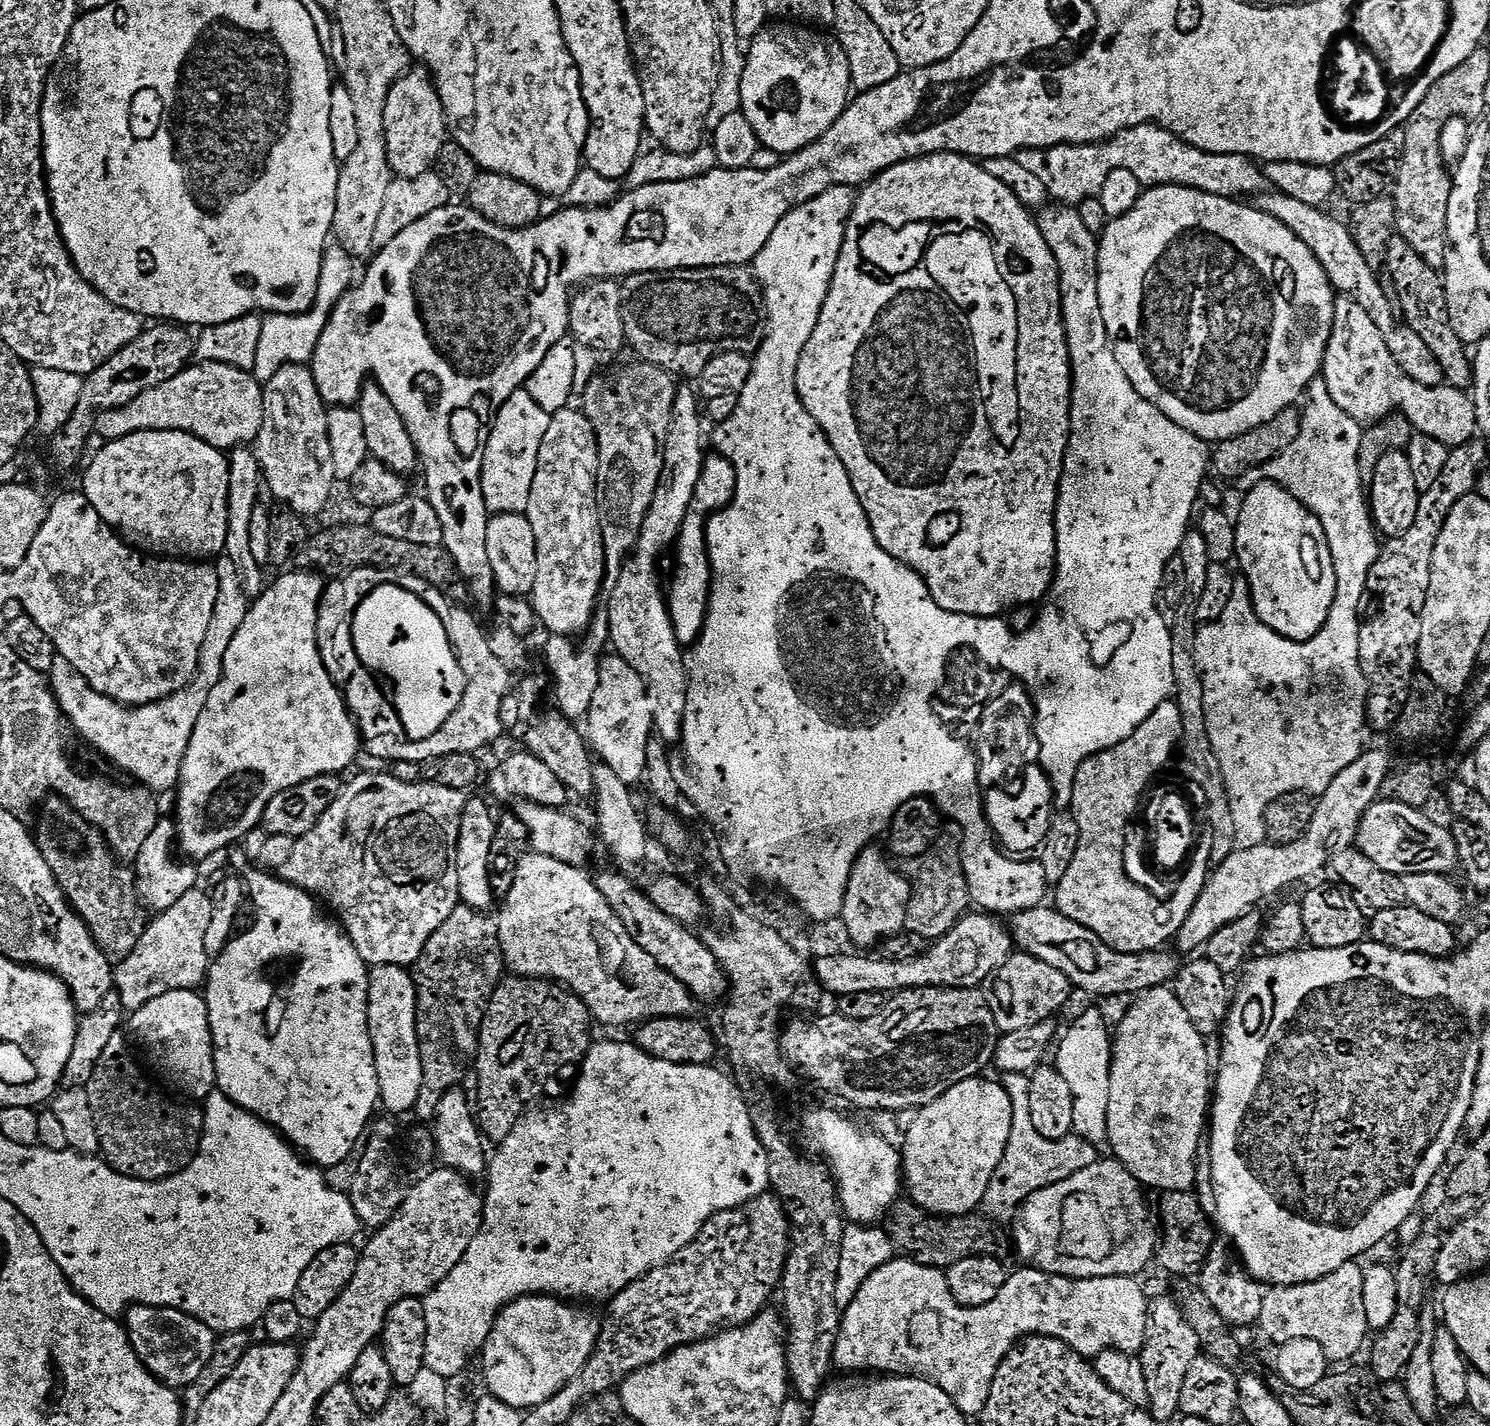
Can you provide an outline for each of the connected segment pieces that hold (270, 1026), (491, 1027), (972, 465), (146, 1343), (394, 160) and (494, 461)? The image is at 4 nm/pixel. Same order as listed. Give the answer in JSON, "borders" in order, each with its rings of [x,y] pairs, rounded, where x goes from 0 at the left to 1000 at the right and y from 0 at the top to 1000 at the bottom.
{"borders":[[[[177,610],[174,611],[176,612],[172,612],[165,617],[166,628],[168,629],[168,633],[169,631],[172,633],[172,649],[167,654],[162,654],[163,653],[162,653],[160,655],[156,656],[153,663],[149,666],[149,669],[142,674],[140,680],[138,701],[140,702],[140,713],[142,720],[145,759],[147,765],[154,769],[160,777],[170,781],[178,788],[183,789],[194,802],[201,806],[207,814],[211,815],[215,820],[221,820],[220,819],[224,818],[225,816],[230,816],[236,807],[238,807],[237,809],[240,807],[243,797],[248,793],[248,786],[250,785],[250,779],[255,774],[252,737],[247,722],[248,679],[240,669],[234,654],[225,644],[223,644],[223,646],[217,645],[216,643],[212,642],[213,632],[210,629],[190,616],[185,617],[183,615],[185,614]]],[[[339,684],[328,701],[328,708],[325,709],[325,716],[322,720],[322,736],[319,738],[318,747],[319,769],[322,771],[321,788],[323,795],[328,800],[337,800],[342,795],[342,792],[345,792],[350,783],[357,776],[354,774],[359,773],[365,759],[375,749],[379,749],[381,746],[387,748],[391,744],[392,740],[397,736],[399,731],[397,721],[399,721],[397,710],[381,693],[365,686]]],[[[628,107],[628,107],[628,107],[628,108],[626,108],[626,109],[626,109],[626,109],[617,109],[617,110],[616,110],[616,112],[615,112],[615,112],[607,112],[607,113],[606,113],[606,114],[605,114],[605,115],[601,115],[601,116],[600,116],[600,116],[599,116],[599,118],[596,118],[596,119],[595,119],[595,120],[594,120],[594,121],[591,121],[591,121],[591,121],[591,123],[589,123],[589,123],[588,123],[588,124],[587,124],[587,125],[586,125],[586,126],[583,126],[583,127],[583,127],[583,128],[582,128],[582,129],[581,129],[581,130],[579,130],[579,132],[579,132],[579,134],[578,134],[578,135],[580,135],[580,135],[579,135],[579,136],[578,136],[578,137],[577,137],[577,135],[577,135],[577,137],[575,137],[575,137],[574,137],[574,138],[574,138],[574,140],[573,140],[573,142],[572,142],[572,144],[572,144],[572,152],[570,152],[570,153],[570,153],[570,154],[569,154],[569,158],[568,158],[568,160],[567,160],[567,161],[566,161],[566,169],[566,169],[566,170],[565,170],[565,175],[564,175],[564,176],[564,176],[564,180],[563,180],[563,181],[562,181],[562,184],[562,184],[562,184],[561,184],[561,189],[560,189],[560,189],[560,189],[560,192],[559,192],[559,193],[558,193],[558,200],[558,200],[558,201],[557,201],[557,203],[556,203],[556,204],[556,204],[556,208],[555,208],[555,209],[554,209],[554,212],[554,212],[554,212],[553,212],[553,214],[552,214],[552,215],[552,215],[552,220],[551,220],[551,221],[550,221],[550,222],[550,222],[550,223],[549,223],[549,229],[548,229],[548,229],[548,229],[548,231],[547,231],[547,231],[546,231],[546,234],[544,234],[544,240],[541,240],[541,245],[538,245],[538,251],[538,251],[538,252],[537,252],[537,253],[536,253],[536,254],[536,254],[536,259],[535,259],[535,260],[534,260],[534,275],[535,275],[535,276],[536,276],[536,276],[536,276],[536,277],[537,277],[537,281],[538,281],[538,282],[539,282],[539,283],[540,283],[540,284],[540,284],[540,285],[541,285],[541,288],[542,288],[542,288],[542,288],[542,290],[543,290],[543,290],[544,290],[544,292],[546,292],[546,292],[546,292],[546,293],[547,293],[547,294],[548,294],[548,295],[548,295],[548,296],[549,296],[549,297],[550,297],[550,301],[551,301],[551,302],[552,302],[552,302],[553,302],[553,303],[554,303],[554,304],[554,304],[554,305],[555,305],[555,306],[556,306],[556,309],[556,309],[556,310],[557,310],[557,311],[558,311],[558,311],[558,311],[558,312],[559,312],[559,313],[560,313],[560,316],[560,316],[560,316],[561,316],[561,318],[562,318],[562,318],[562,318],[562,320],[563,320],[563,320],[564,320],[564,321],[565,321],[565,325],[566,325],[566,326],[566,326],[566,327],[568,327],[568,330],[568,330],[568,330],[569,330],[569,332],[570,332],[570,332],[570,332],[570,338],[571,338],[571,339],[572,339],[572,340],[572,340],[572,341],[573,341],[573,344],[574,344],[574,344],[574,344],[574,346],[575,346],[575,346],[576,346],[576,349],[577,349],[577,350],[577,350],[577,351],[578,351],[578,352],[579,352],[579,355],[579,355],[579,356],[580,356],[580,357],[581,357],[581,358],[581,358],[581,360],[582,360],[582,361],[583,361],[583,365],[583,365],[583,366],[584,366],[584,369],[585,369],[585,370],[585,370],[585,371],[586,371],[586,372],[587,372],[587,377],[587,377],[587,378],[588,378],[588,379],[589,379],[589,380],[589,380],[589,383],[592,383],[592,386],[595,386],[595,388],[597,388],[597,389],[598,389],[598,390],[599,390],[599,391],[601,391],[601,392],[601,392],[601,393],[605,393],[605,394],[606,394],[606,396],[608,396],[608,396],[609,396],[609,398],[610,398],[610,398],[613,398],[613,400],[614,400],[614,401],[615,401],[615,403],[617,403],[617,404],[618,404],[618,405],[619,405],[619,407],[620,407],[620,407],[621,407],[621,408],[621,408],[621,411],[622,411],[622,412],[623,412],[623,413],[623,413],[623,414],[624,414],[624,417],[625,417],[625,417],[626,417],[626,419],[626,419],[626,419],[627,419],[627,422],[628,422],[628,423],[628,423],[628,424],[629,424],[629,424],[630,424],[630,426],[631,426],[631,426],[632,426],[632,427],[632,427],[632,428],[635,428],[635,428],[636,428],[636,429],[642,429],[642,430],[643,430],[643,431],[646,431],[646,432],[656,432],[656,433],[658,433],[658,433],[662,433],[662,432],[666,432],[666,433],[663,433],[663,433],[671,433],[671,433],[673,433],[673,432],[674,432],[674,431],[674,431],[674,431],[677,431],[677,430],[679,430],[679,429],[679,429],[679,428],[680,428],[680,428],[681,428],[681,427],[683,427],[683,426],[686,426],[686,426],[688,426],[688,425],[693,425],[693,424],[695,424],[695,424],[695,424],[695,423],[696,423],[696,422],[697,422],[697,421],[699,421],[699,421],[699,421],[699,420],[700,420],[700,419],[701,419],[701,419],[701,419],[701,418],[702,418],[702,417],[703,417],[703,416],[703,416],[703,414],[704,414],[704,412],[705,412],[705,411],[705,411],[705,410],[706,410],[706,407],[707,407],[707,406],[707,406],[707,405],[708,405],[708,401],[709,401],[709,372],[708,372],[708,366],[709,366],[709,353],[709,353],[709,352],[710,352],[710,349],[711,349],[711,344],[711,344],[711,336],[712,336],[712,335],[713,335],[713,332],[713,332],[713,324],[714,324],[714,322],[715,322],[715,321],[715,321],[715,318],[716,318],[716,314],[717,314],[717,308],[717,308],[717,307],[718,307],[718,304],[719,304],[719,304],[719,304],[719,264],[720,264],[720,263],[719,263],[719,249],[719,249],[719,248],[717,248],[717,247],[717,247],[717,232],[716,232],[716,231],[715,231],[715,230],[714,230],[714,212],[713,212],[713,210],[713,210],[713,207],[712,207],[712,205],[711,205],[711,187],[711,187],[711,187],[710,187],[710,184],[709,184],[709,183],[709,183],[709,180],[708,180],[708,178],[707,178],[707,177],[706,177],[706,175],[705,175],[705,174],[705,174],[705,173],[704,173],[704,172],[703,172],[703,171],[703,171],[703,170],[702,170],[702,167],[701,167],[701,166],[700,166],[700,164],[699,164],[699,161],[699,161],[699,161],[698,161],[698,160],[697,160],[697,158],[697,158],[697,157],[696,157],[696,152],[695,152],[695,151],[695,151],[695,151],[693,151],[693,149],[693,149],[693,150],[691,150],[691,149],[690,149],[690,149],[689,149],[689,147],[689,147],[689,147],[687,147],[687,143],[687,143],[687,142],[686,142],[686,141],[685,141],[685,140],[684,140],[684,139],[683,139],[683,138],[682,138],[682,137],[681,137],[681,136],[681,136],[681,135],[679,135],[679,135],[679,135],[679,133],[678,133],[678,133],[677,133],[677,132],[676,132],[676,130],[675,130],[675,130],[674,130],[674,129],[673,129],[673,128],[672,128],[672,127],[671,127],[671,126],[670,126],[670,125],[670,125],[670,124],[668,124],[668,123],[668,123],[668,122],[667,122],[667,121],[666,121],[666,121],[662,121],[662,119],[662,119],[662,119],[660,119],[660,118],[662,118],[662,117],[661,117],[661,116],[660,116],[660,115],[660,115],[660,114],[658,114],[658,114],[656,114],[656,113],[655,113],[655,112],[654,112],[654,112],[652,112],[652,111],[650,111],[650,110],[648,110],[648,109],[644,109],[644,109],[643,109],[643,107],[642,107],[642,107]]],[[[90,914],[85,921],[86,940],[95,955],[105,968],[116,975],[123,975],[130,969],[144,950],[146,935],[134,926],[116,917]]],[[[279,50],[272,50],[271,54],[262,63],[262,66],[259,69],[259,77],[258,78],[258,93],[259,94],[260,114],[264,121],[270,126],[281,125],[283,122],[291,120],[293,117],[297,108],[297,102],[301,100],[302,98],[302,90],[298,75],[295,71],[295,63],[287,50]]],[[[354,273],[346,275],[336,286],[330,296],[323,330],[323,345],[328,360],[354,360],[358,332],[361,330],[361,321],[370,295],[369,290],[358,282]]]]}

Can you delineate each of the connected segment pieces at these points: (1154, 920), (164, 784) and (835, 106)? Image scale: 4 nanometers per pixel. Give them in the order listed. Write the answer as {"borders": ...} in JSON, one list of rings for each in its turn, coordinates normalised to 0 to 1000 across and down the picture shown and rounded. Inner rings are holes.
{"borders":[[[[783,492],[758,515],[750,523],[740,526],[734,529],[726,537],[722,543],[722,548],[719,549],[718,560],[719,560],[719,569],[723,576],[723,596],[721,599],[721,604],[718,604],[718,610],[715,610],[715,616],[708,621],[709,626],[708,636],[715,644],[729,649],[740,661],[742,661],[748,666],[751,668],[772,668],[782,664],[781,662],[787,658],[788,651],[791,646],[787,643],[787,640],[789,637],[795,637],[795,631],[781,631],[781,623],[787,623],[787,620],[779,620],[776,617],[776,612],[773,609],[768,609],[767,613],[762,612],[762,603],[764,597],[757,595],[757,586],[763,586],[762,558],[765,558],[765,553],[768,553],[768,547],[774,543],[779,543],[784,536],[784,532],[787,530],[787,527],[789,525],[789,521],[793,519],[793,513],[793,501],[791,495],[788,492]],[[770,620],[776,623],[776,626],[770,626]]],[[[148,389],[144,393],[144,398],[146,403],[146,422],[144,422],[144,433],[141,433],[141,442],[138,443],[138,450],[134,459],[134,471],[132,471],[131,477],[123,482],[121,485],[117,485],[116,488],[112,488],[109,492],[104,494],[95,494],[93,495],[84,495],[79,494],[78,492],[72,490],[66,487],[60,489],[60,483],[58,475],[52,474],[48,470],[36,471],[34,474],[35,485],[38,487],[38,492],[40,495],[41,500],[44,503],[48,504],[48,508],[68,527],[70,530],[73,530],[81,539],[84,539],[89,544],[92,544],[98,553],[106,557],[113,555],[119,552],[121,548],[121,541],[125,526],[128,523],[128,518],[130,515],[130,509],[133,506],[133,501],[138,495],[138,489],[141,489],[141,484],[148,478],[148,471],[150,467],[150,459],[152,456],[154,456],[154,450],[157,450],[157,445],[160,445],[160,439],[165,433],[168,426],[168,418],[164,416],[164,407],[161,405],[161,398],[158,396],[158,390]]],[[[532,15],[524,16],[524,20],[518,20],[519,18],[513,19],[513,22],[504,29],[503,33],[505,34],[502,36],[502,43],[499,45],[499,51],[495,53],[497,58],[497,76],[499,79],[499,82],[503,86],[503,88],[506,88],[506,93],[509,94],[511,102],[513,104],[515,104],[518,107],[526,107],[526,108],[531,108],[532,107],[537,107],[541,102],[544,102],[546,99],[550,98],[552,94],[554,94],[554,91],[557,91],[557,88],[560,88],[560,86],[564,82],[567,76],[570,72],[570,68],[573,65],[573,60],[572,58],[572,49],[570,48],[570,43],[569,43],[569,39],[564,29],[559,27],[558,25],[550,25],[548,22],[544,22],[544,19],[535,18]]]]}

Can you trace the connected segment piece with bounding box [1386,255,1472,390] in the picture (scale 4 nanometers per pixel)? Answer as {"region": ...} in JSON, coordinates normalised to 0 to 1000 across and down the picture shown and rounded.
{"region":[[[945,180],[938,180],[937,185],[936,182],[930,188],[930,191],[934,193],[935,200],[934,199],[934,201],[936,203],[939,218],[941,219],[942,227],[948,230],[954,237],[954,240],[957,240],[957,243],[960,243],[962,251],[965,251],[965,254],[968,257],[970,267],[974,271],[981,273],[987,273],[988,252],[987,247],[983,238],[979,237],[979,234],[976,234],[976,226],[973,226],[973,217],[969,208],[969,198],[967,191],[964,189],[963,191],[958,185],[948,185],[947,181],[948,182],[948,180]]]}

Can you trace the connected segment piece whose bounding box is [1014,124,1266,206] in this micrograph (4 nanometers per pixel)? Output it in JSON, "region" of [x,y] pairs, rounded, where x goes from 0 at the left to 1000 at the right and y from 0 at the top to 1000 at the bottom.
{"region":[[[767,87],[751,93],[745,98],[737,101],[711,101],[706,104],[689,104],[682,107],[681,114],[695,125],[709,142],[724,144],[728,140],[738,138],[742,125],[751,118],[758,119],[768,133],[779,129],[790,129],[803,132],[815,137],[832,138],[832,135],[843,136],[849,131],[850,124],[844,113],[828,108],[807,107],[789,95],[777,87]]]}

